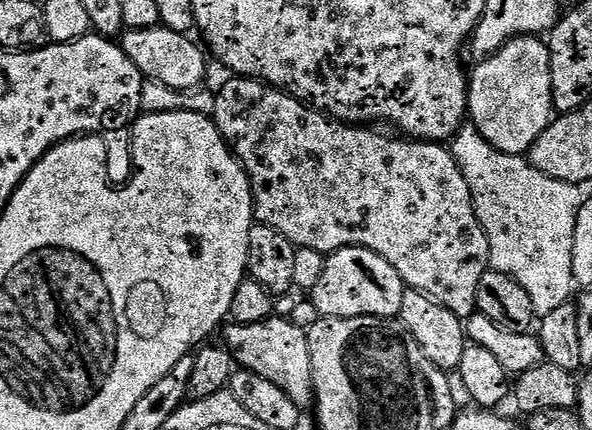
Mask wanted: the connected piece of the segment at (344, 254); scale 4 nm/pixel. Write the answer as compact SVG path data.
M342 248L326 256L324 274L320 282L312 289L312 301L321 317L339 316L356 318L357 316L397 317L402 311L402 299L408 291L400 274L388 266L380 254L367 248Z

